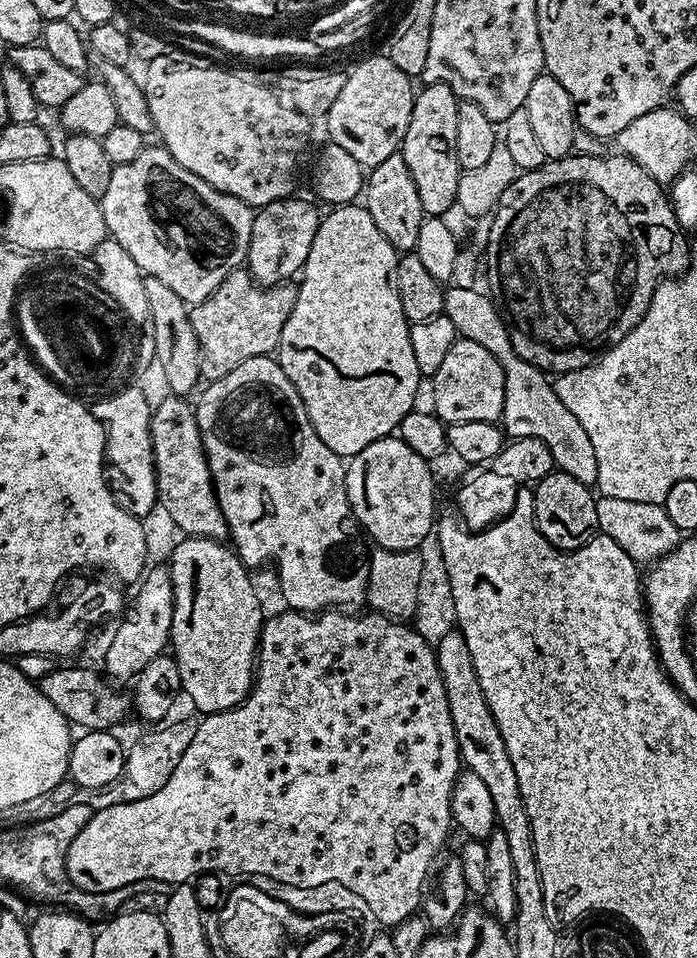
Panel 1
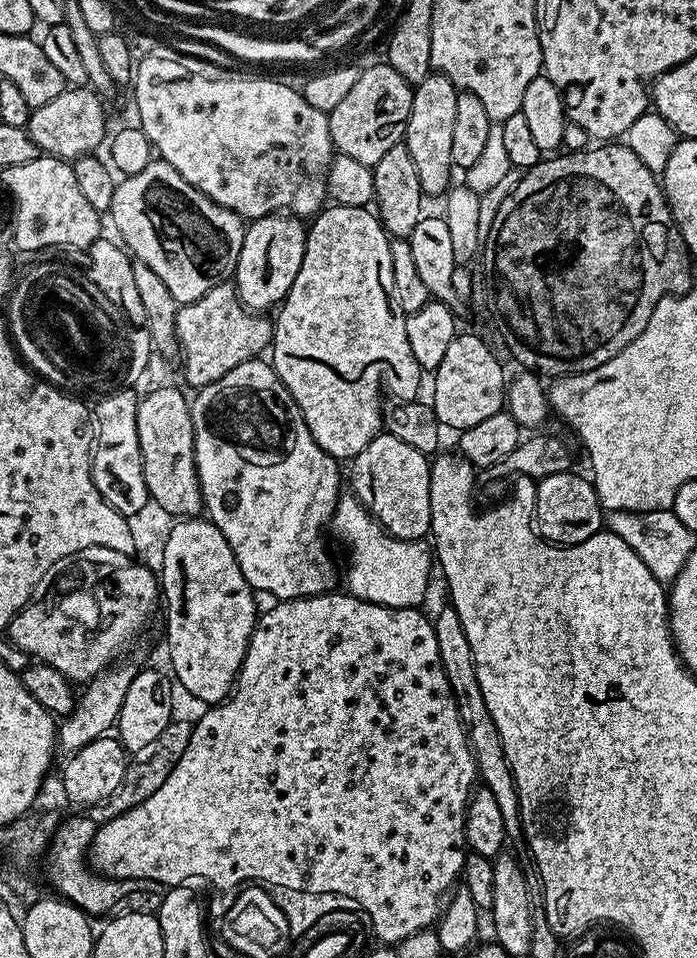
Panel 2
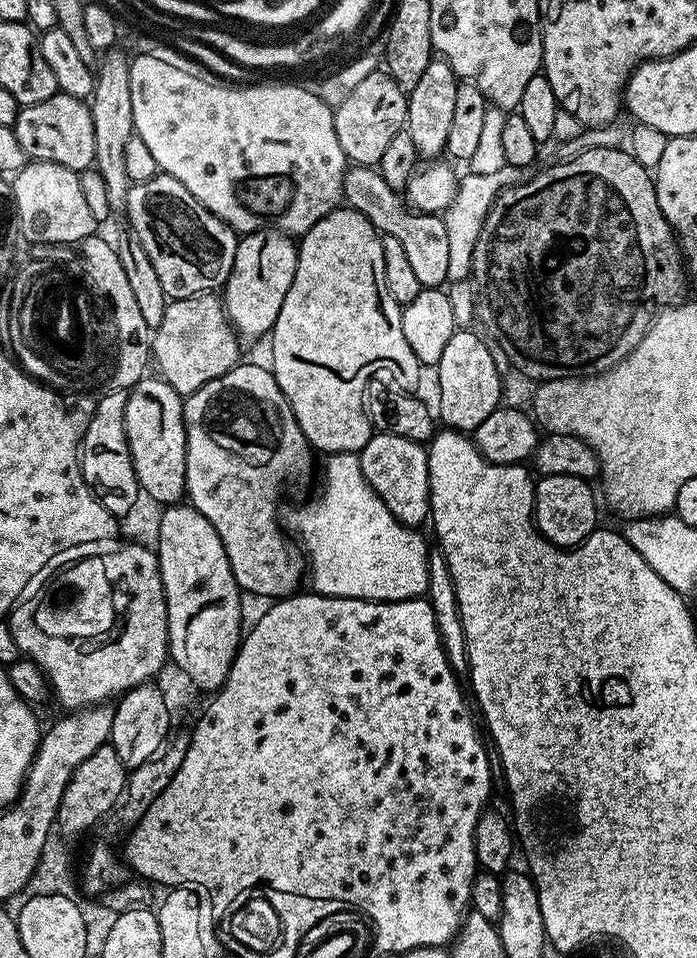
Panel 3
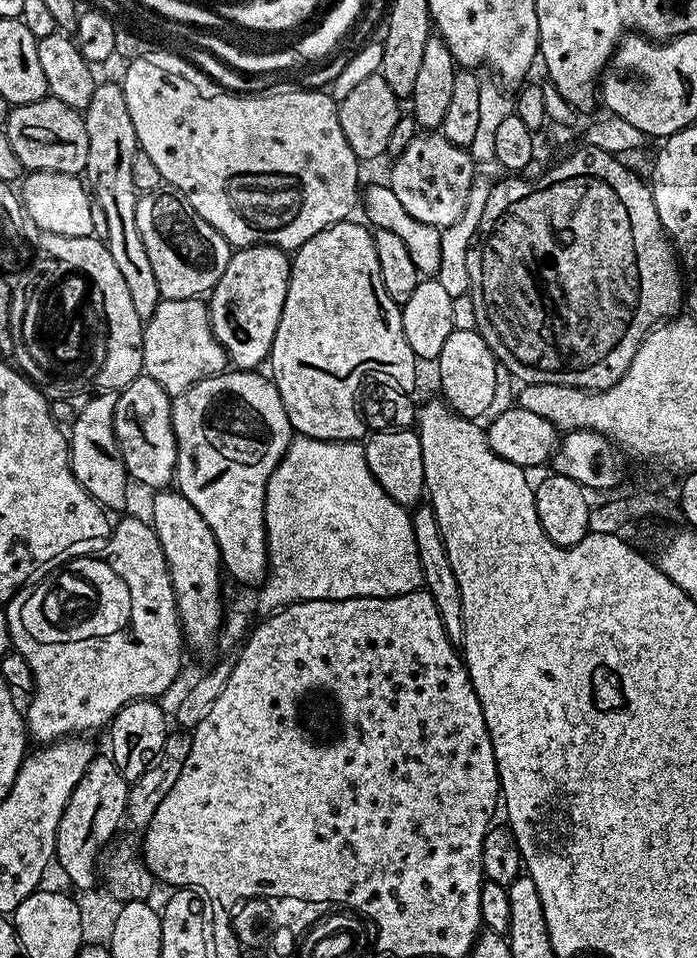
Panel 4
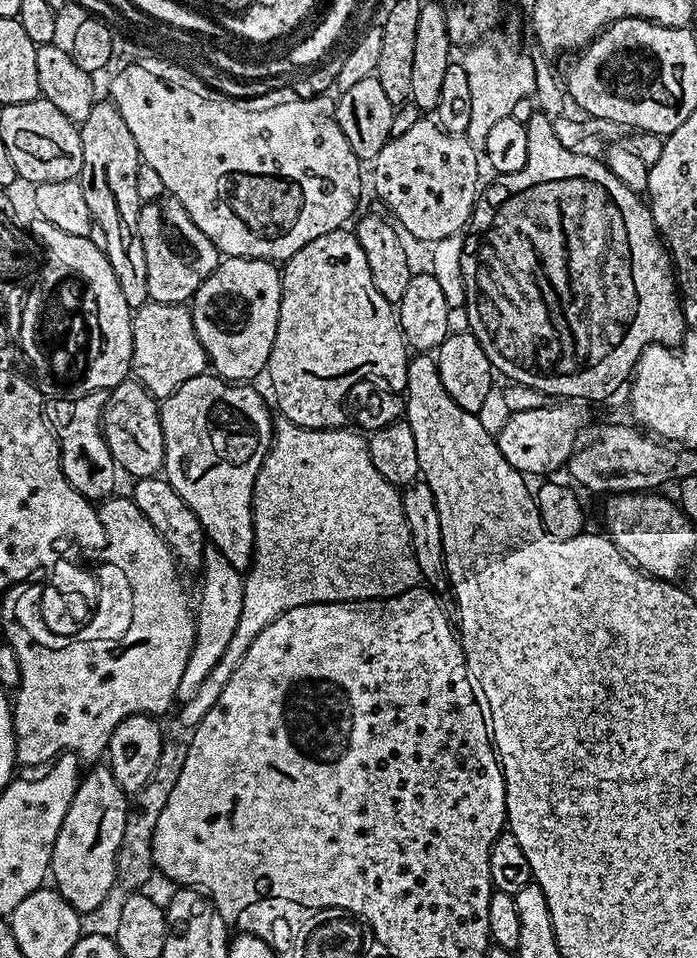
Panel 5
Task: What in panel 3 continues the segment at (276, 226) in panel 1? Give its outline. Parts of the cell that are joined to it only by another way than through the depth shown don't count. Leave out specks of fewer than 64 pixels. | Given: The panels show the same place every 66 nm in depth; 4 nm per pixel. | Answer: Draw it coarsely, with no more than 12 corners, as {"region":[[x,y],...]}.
{"region":[[237,239],[222,286],[241,338],[267,337],[294,282],[297,241]]}

